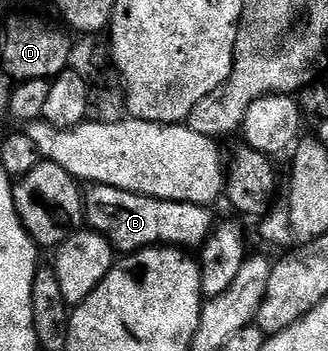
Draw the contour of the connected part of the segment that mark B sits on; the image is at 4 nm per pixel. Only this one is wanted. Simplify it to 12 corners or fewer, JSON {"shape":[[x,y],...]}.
{"shape":[[85,190],[85,224],[119,254],[201,250],[205,205]]}

